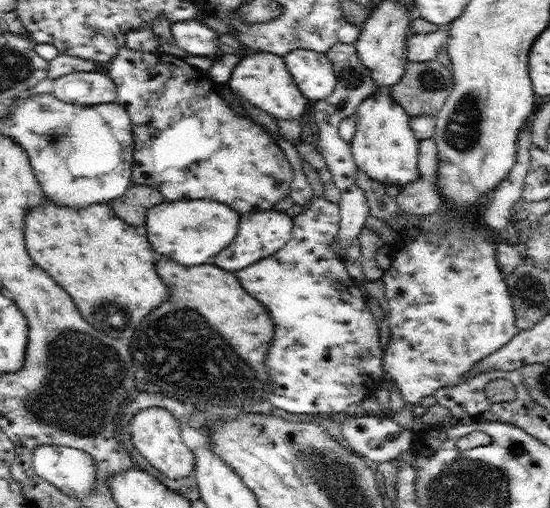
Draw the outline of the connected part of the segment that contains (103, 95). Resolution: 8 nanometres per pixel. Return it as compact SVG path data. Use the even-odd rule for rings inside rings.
M75 72L53 79L50 93L71 104L94 105L116 102L117 89L109 75L94 72Z

